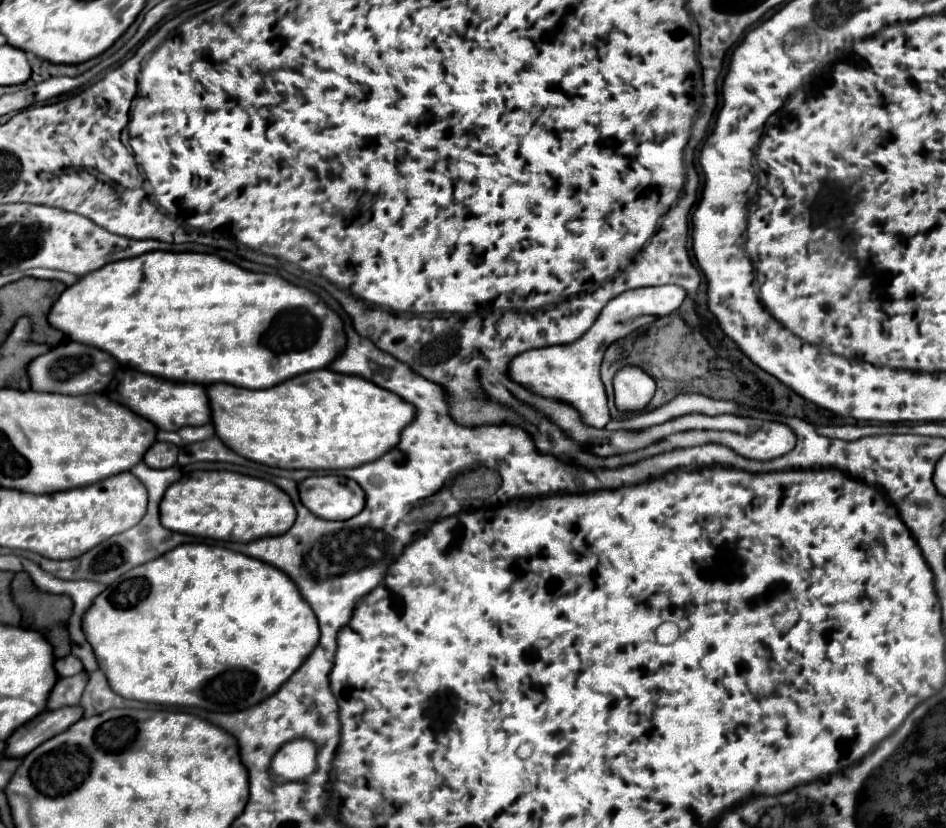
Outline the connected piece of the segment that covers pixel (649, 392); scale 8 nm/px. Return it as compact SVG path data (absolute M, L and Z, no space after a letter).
M624 366L614 374L614 400L620 410L642 410L654 396L654 380L638 366Z

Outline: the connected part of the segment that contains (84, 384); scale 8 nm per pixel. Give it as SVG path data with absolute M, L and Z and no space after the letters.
M68 342L52 348L48 354L34 358L28 366L32 390L40 392L58 392L58 394L90 394L90 392L104 392L112 374L116 372L118 362L108 352L86 346L80 342Z

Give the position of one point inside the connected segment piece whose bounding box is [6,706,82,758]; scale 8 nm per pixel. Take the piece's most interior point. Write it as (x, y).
(26, 738)

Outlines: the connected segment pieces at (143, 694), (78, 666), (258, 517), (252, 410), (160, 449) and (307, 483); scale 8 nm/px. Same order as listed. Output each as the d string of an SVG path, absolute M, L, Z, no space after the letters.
M180 544L174 550L158 556L152 562L146 562L142 566L136 566L122 574L114 584L110 584L88 608L84 614L84 634L88 634L88 642L92 642L98 666L104 670L110 686L124 698L136 698L142 702L156 702L156 704L176 704L176 706L198 706L208 710L220 710L220 712L234 712L248 706L254 706L262 702L264 698L272 696L288 678L294 674L304 660L312 654L320 640L320 628L318 620L308 606L308 602L298 592L296 584L288 574L274 568L272 564L266 564L258 558L220 548L220 546L208 546L208 544Z
M68 654L64 658L58 658L56 664L54 664L54 668L56 668L56 672L58 672L60 678L66 678L70 674L78 674L80 670L84 670L80 658L76 658L74 654Z
M194 470L168 486L160 502L160 522L174 532L250 542L262 536L278 536L292 528L296 508L290 496L276 484L228 470Z
M330 368L314 370L266 390L248 390L230 384L208 386L216 436L236 454L276 466L308 470L356 468L382 458L396 442L416 410L398 394L374 382L336 374Z
M156 442L144 456L144 462L152 468L168 468L174 466L178 460L178 446L170 442Z
M310 476L300 482L300 500L324 520L348 520L366 506L364 490L344 476Z

